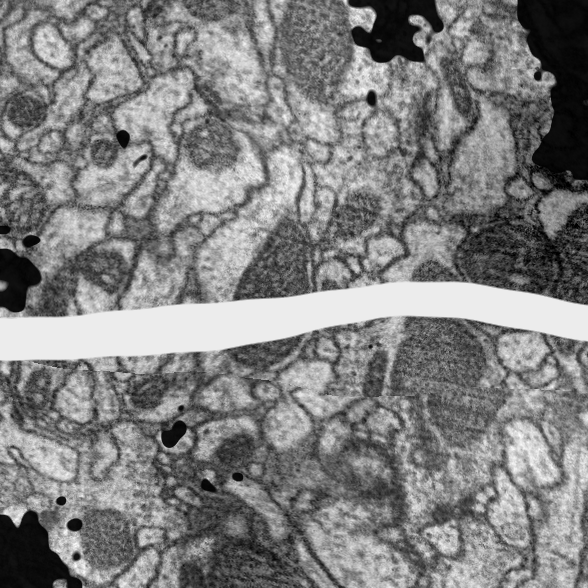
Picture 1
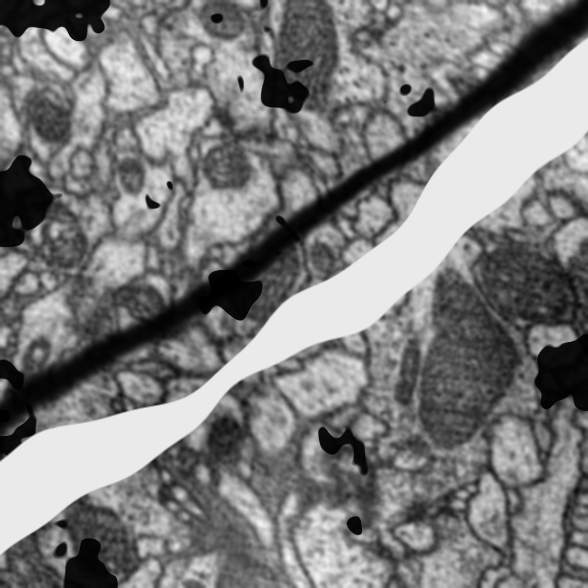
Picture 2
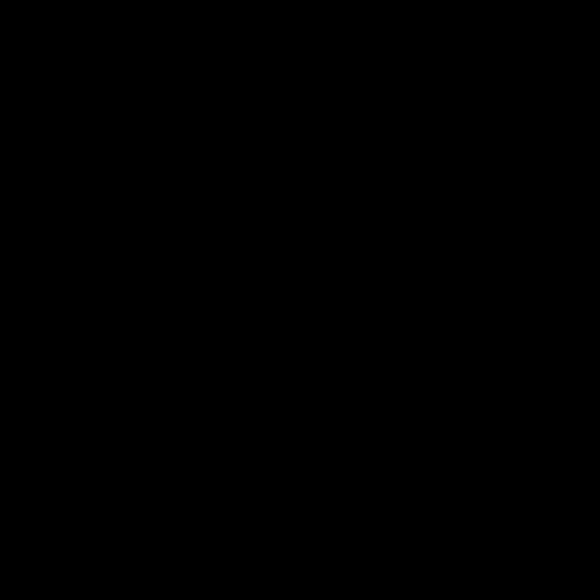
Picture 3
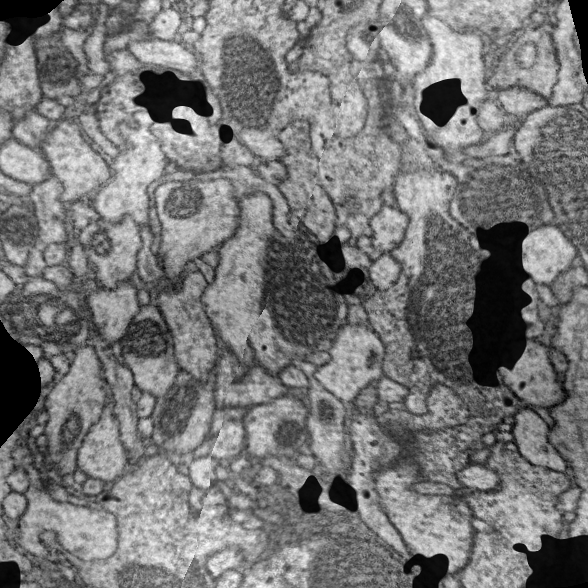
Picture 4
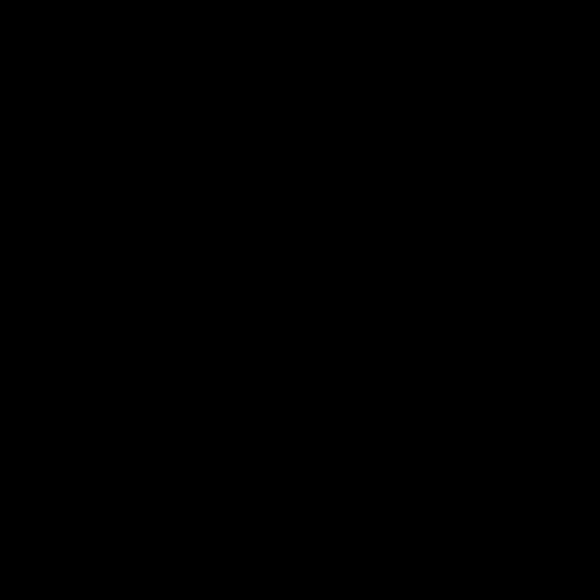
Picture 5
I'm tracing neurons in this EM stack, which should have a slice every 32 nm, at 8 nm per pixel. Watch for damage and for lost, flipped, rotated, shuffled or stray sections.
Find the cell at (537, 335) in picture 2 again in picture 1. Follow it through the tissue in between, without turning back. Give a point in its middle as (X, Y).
(521, 349)

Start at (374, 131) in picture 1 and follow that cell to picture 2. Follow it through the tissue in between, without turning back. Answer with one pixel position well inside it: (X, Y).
(387, 145)

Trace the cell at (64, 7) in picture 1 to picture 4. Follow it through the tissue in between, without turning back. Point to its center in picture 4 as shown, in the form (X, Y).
(18, 89)

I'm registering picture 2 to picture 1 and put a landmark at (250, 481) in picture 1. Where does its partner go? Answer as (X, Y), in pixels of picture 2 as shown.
(242, 482)

